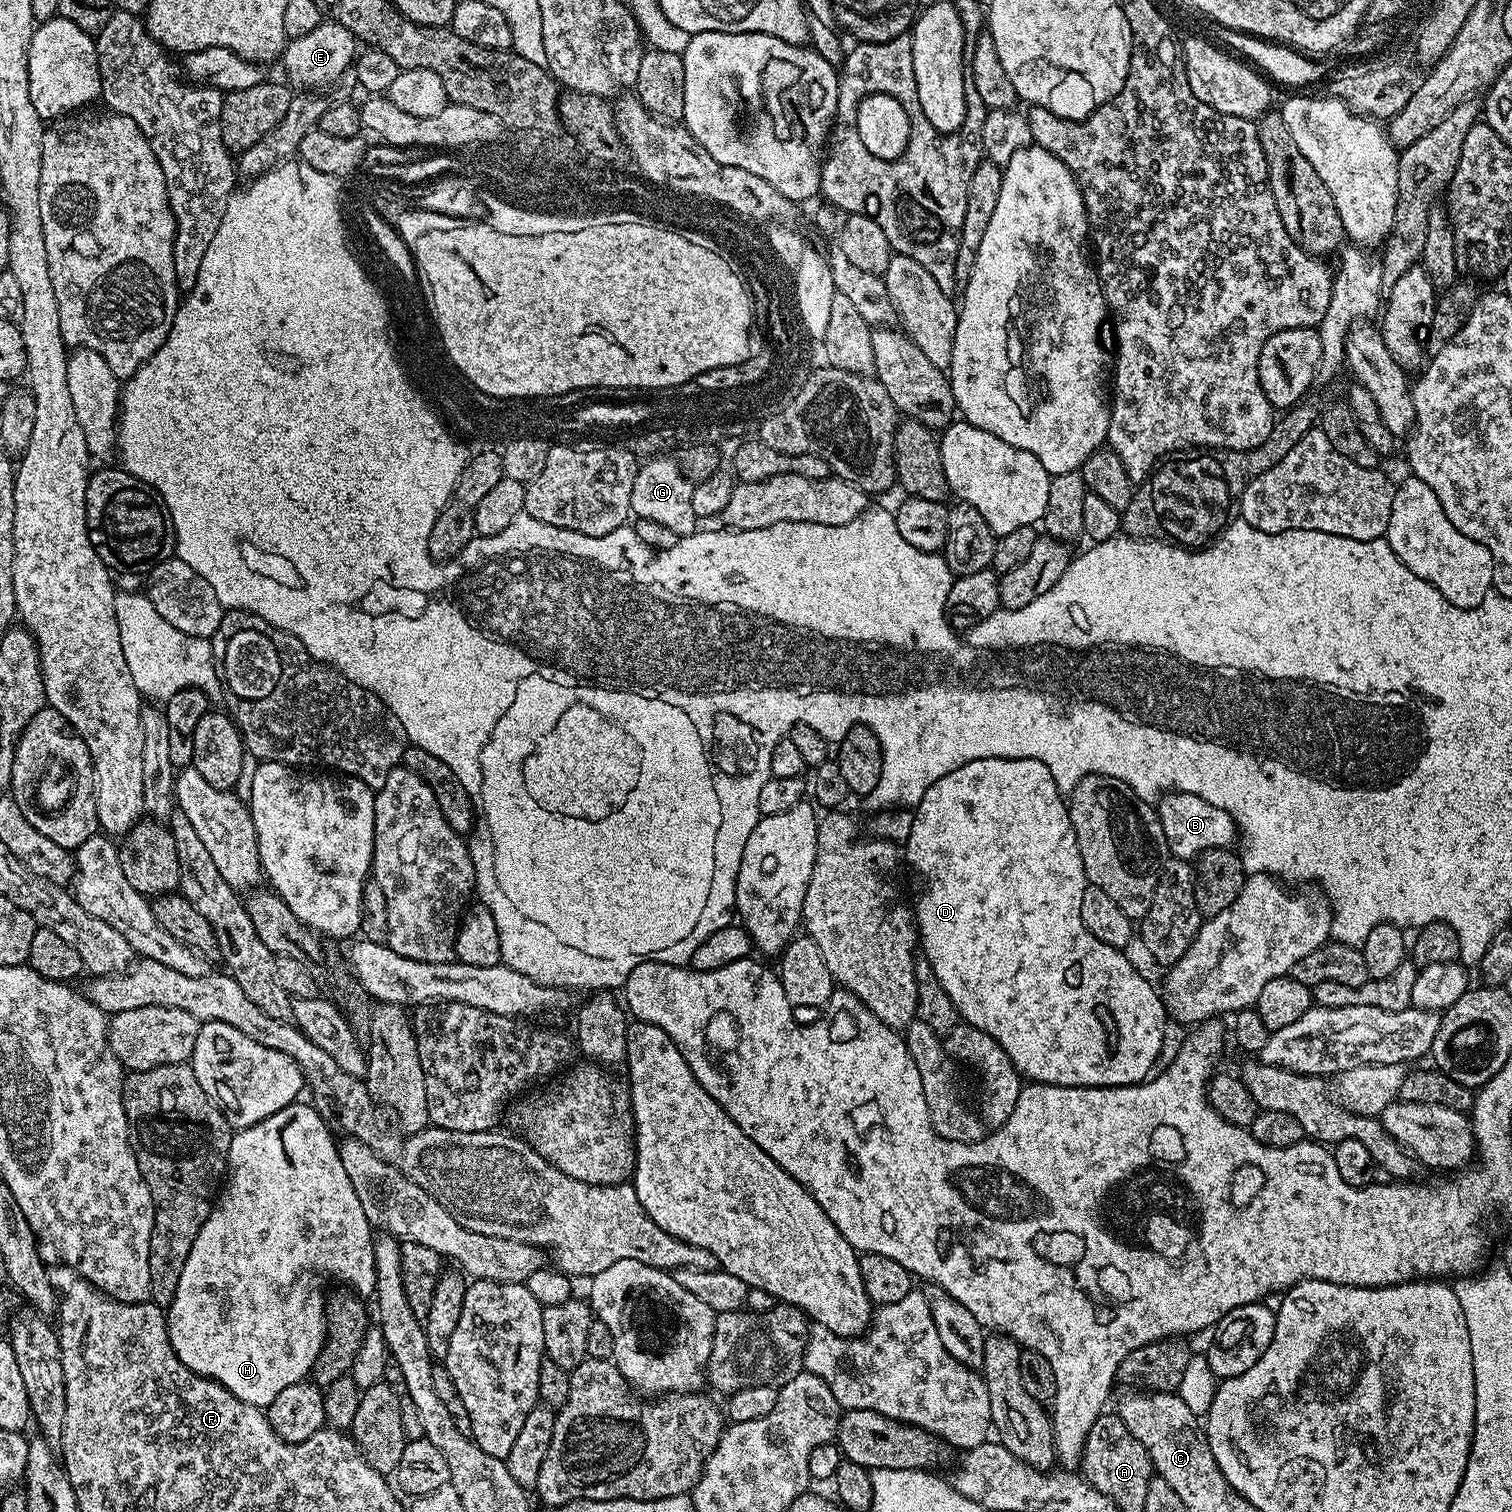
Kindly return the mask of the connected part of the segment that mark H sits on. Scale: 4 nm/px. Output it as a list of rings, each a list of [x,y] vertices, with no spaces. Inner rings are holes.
[[[297,1102],[278,1110],[278,1114],[270,1114],[270,1118],[254,1126],[233,1131],[226,1165],[230,1175],[218,1199],[213,1203],[212,1212],[206,1218],[202,1230],[198,1230],[198,1238],[194,1238],[194,1246],[190,1246],[190,1258],[186,1258],[182,1278],[178,1278],[178,1290],[174,1294],[172,1303],[166,1308],[168,1337],[177,1358],[192,1372],[207,1376],[209,1380],[217,1380],[226,1390],[230,1390],[230,1394],[234,1394],[242,1402],[253,1404],[256,1408],[267,1409],[268,1405],[274,1402],[274,1398],[278,1398],[278,1394],[286,1390],[286,1386],[294,1386],[311,1373],[324,1345],[326,1299],[324,1287],[331,1280],[341,1280],[344,1283],[341,1285],[350,1286],[351,1291],[361,1298],[371,1297],[376,1291],[372,1245],[374,1229],[369,1224],[366,1214],[362,1214],[362,1202],[358,1202],[358,1194],[354,1194],[354,1186],[350,1186],[350,1177],[346,1175],[346,1169],[342,1166],[337,1141],[335,1139],[332,1141],[332,1132],[323,1119],[327,1120],[311,1103]]]

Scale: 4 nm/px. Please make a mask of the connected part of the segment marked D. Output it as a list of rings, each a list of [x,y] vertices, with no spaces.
[[[1003,756],[966,762],[966,766],[950,770],[946,778],[938,778],[938,782],[928,788],[914,809],[913,829],[906,843],[906,859],[917,877],[924,881],[920,911],[915,914],[919,947],[930,966],[934,966],[934,974],[938,982],[942,982],[942,990],[950,994],[950,1002],[954,1002],[961,1021],[978,1030],[986,1030],[986,1034],[990,1034],[990,1038],[1006,1050],[1010,1062],[1014,1062],[1025,1081],[1071,1088],[1119,1088],[1138,1084],[1149,1079],[1150,1073],[1157,1067],[1156,1059],[1164,1048],[1164,1002],[1157,985],[1155,988],[1124,957],[1121,949],[1098,942],[1098,938],[1086,930],[1086,922],[1082,922],[1082,894],[1089,887],[1088,877],[1084,875],[1082,854],[1078,850],[1070,814],[1048,816],[1048,784],[1056,783],[1042,762],[1034,758],[1008,760]]]

